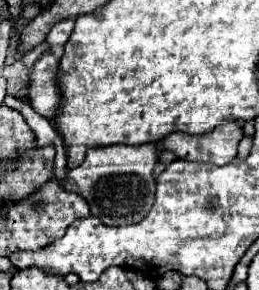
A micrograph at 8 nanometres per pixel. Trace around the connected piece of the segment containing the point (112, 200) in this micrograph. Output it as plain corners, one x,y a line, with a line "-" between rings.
155,143
145,145
111,145
111,147
95,147
87,151
85,161
79,167
67,171
61,181
65,191
79,193
89,203
89,209
95,217
99,217
105,225
131,225
139,223
147,209
153,205
155,197
155,179
153,167
157,163
157,147

